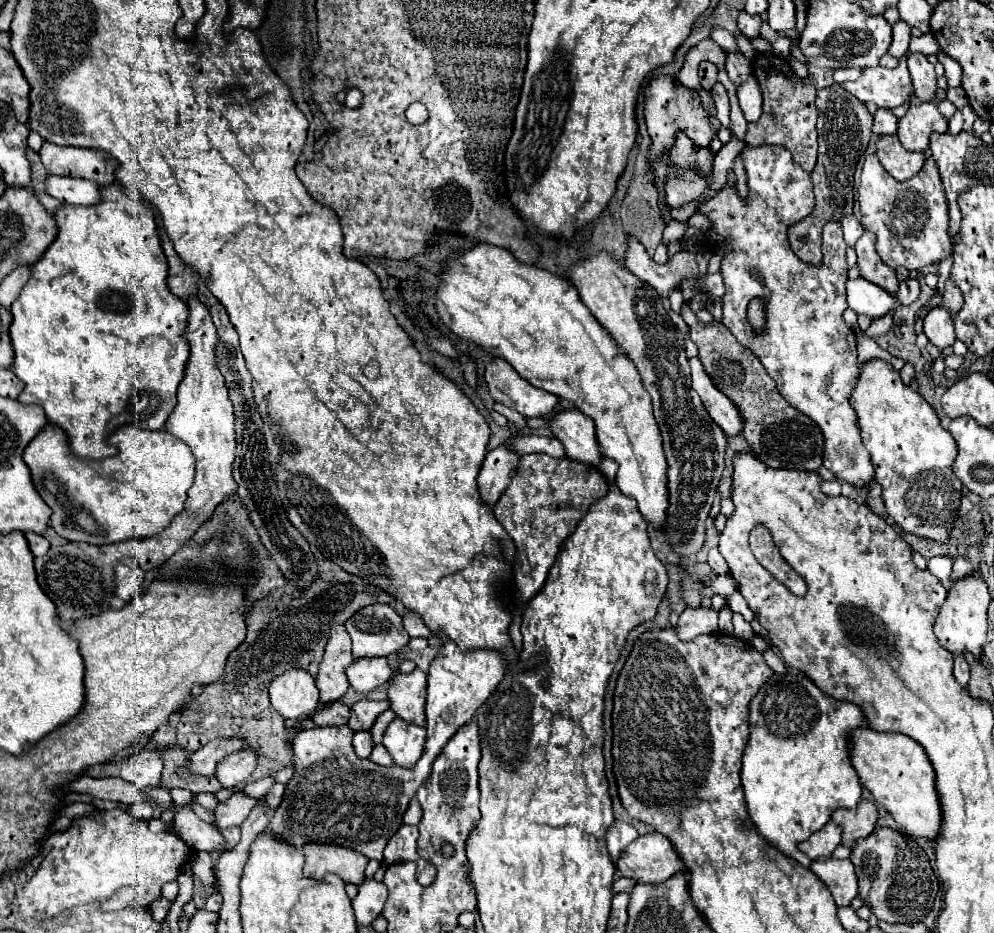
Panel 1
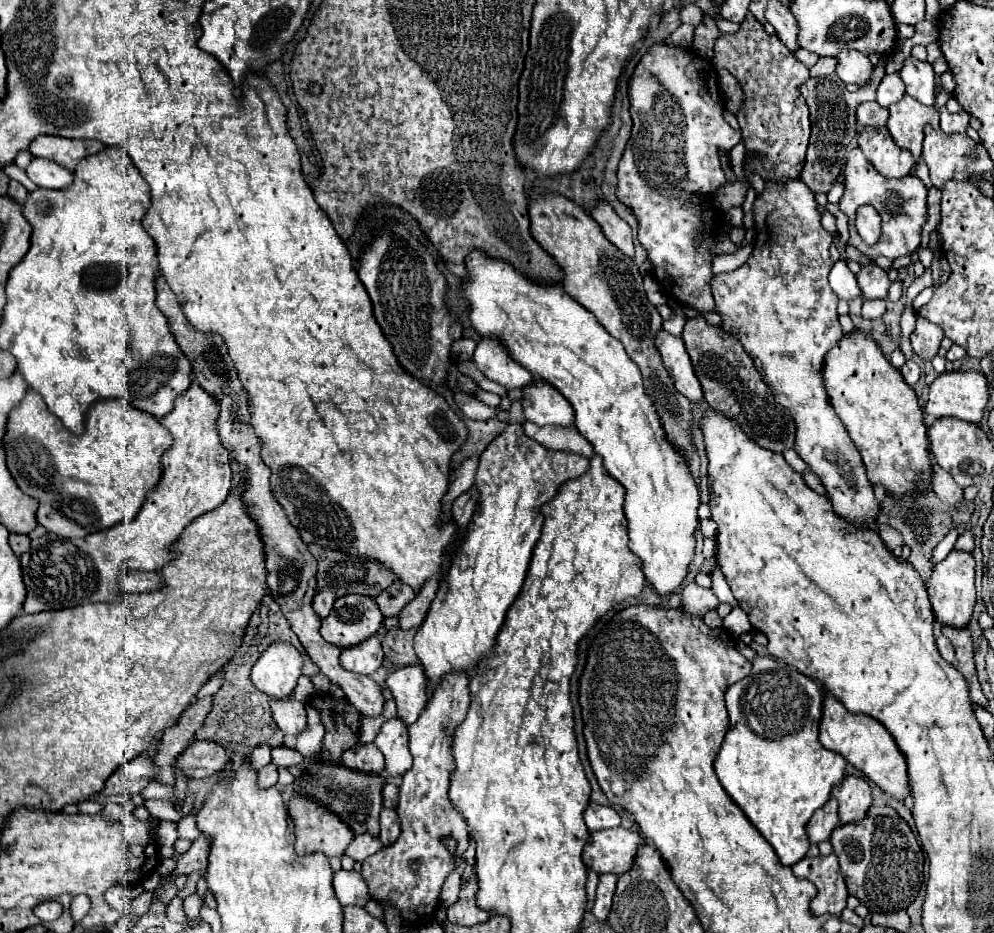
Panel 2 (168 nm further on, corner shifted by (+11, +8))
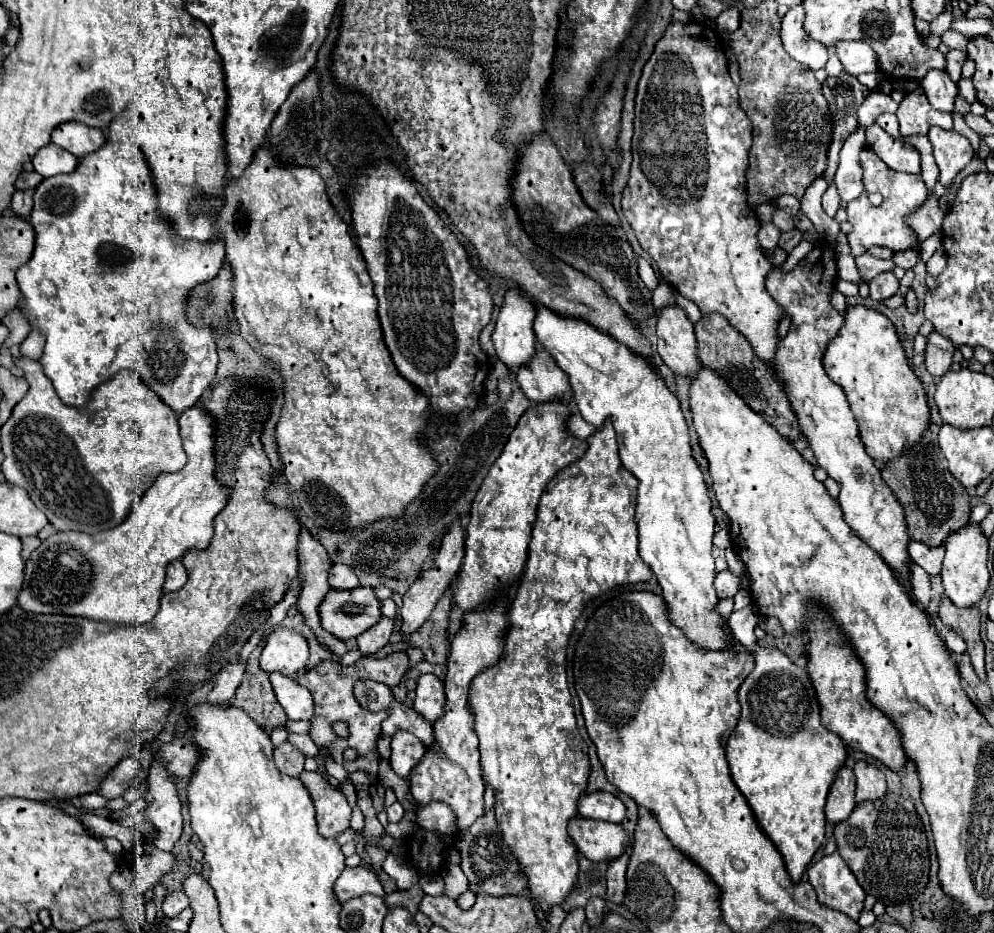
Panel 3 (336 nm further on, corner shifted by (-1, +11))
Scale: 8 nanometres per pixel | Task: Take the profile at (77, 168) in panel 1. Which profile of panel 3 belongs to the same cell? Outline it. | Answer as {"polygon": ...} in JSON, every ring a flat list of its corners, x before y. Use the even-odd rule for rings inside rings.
{"polygon":[[78,121,62,123,52,133,52,143,74,153,76,157,94,153,96,149,100,149,104,145,104,141,106,141,106,135,102,129,90,129,88,125,82,125]]}

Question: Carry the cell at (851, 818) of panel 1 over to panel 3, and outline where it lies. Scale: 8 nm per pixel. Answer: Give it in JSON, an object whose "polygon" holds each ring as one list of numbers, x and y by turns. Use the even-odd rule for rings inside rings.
{"polygon":[[856,761,854,773,856,773,856,801,858,803,880,799,886,793,886,777,878,767,866,761]]}

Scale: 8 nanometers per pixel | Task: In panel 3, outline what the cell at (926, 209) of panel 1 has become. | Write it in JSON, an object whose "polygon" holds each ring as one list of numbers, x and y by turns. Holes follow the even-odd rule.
{"polygon":[[862,149,860,153,860,165,862,165,862,183,864,183,864,191,858,199,850,201,846,207,848,213,848,223,852,225,852,233,848,235,848,245,850,245,850,253,854,257,866,253,872,245,880,245,880,247,888,247,890,251,906,251,906,249,918,249,918,239,914,235,914,231,906,225,904,217,912,211,916,211,924,199,926,199,926,185,920,179,920,175,906,175,906,173,896,173,892,171,888,165,884,165,884,161,870,149],[870,193,880,193,884,197,882,205,872,205,868,201]]}

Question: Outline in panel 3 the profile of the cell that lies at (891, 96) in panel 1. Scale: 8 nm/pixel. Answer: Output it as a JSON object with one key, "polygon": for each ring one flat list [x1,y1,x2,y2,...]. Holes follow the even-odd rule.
{"polygon":[[838,41,838,45,834,45,834,51,842,61,846,73,854,77,858,77,860,73,878,71,876,53,864,41]]}

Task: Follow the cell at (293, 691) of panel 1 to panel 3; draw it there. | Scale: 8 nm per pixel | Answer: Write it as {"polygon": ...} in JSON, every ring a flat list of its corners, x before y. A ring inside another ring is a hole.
{"polygon":[[276,627,268,633,262,655,260,655,260,667,266,673,282,673,290,679,296,679,296,675,306,671,308,661,308,643,306,639,292,629]]}

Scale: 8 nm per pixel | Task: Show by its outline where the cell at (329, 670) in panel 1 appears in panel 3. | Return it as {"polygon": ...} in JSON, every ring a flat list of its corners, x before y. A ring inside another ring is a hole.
{"polygon":[[334,563,330,569,330,587,334,589,354,589,358,587,358,577,356,573,342,563]]}

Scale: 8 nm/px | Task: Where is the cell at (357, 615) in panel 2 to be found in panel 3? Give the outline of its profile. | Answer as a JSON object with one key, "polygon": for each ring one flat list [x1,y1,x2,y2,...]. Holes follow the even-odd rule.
{"polygon":[[356,587,350,591,330,589,330,593,326,593,326,601,322,601,320,617,322,627,328,633,334,633,334,637,348,641,376,625,382,613,374,589]]}

